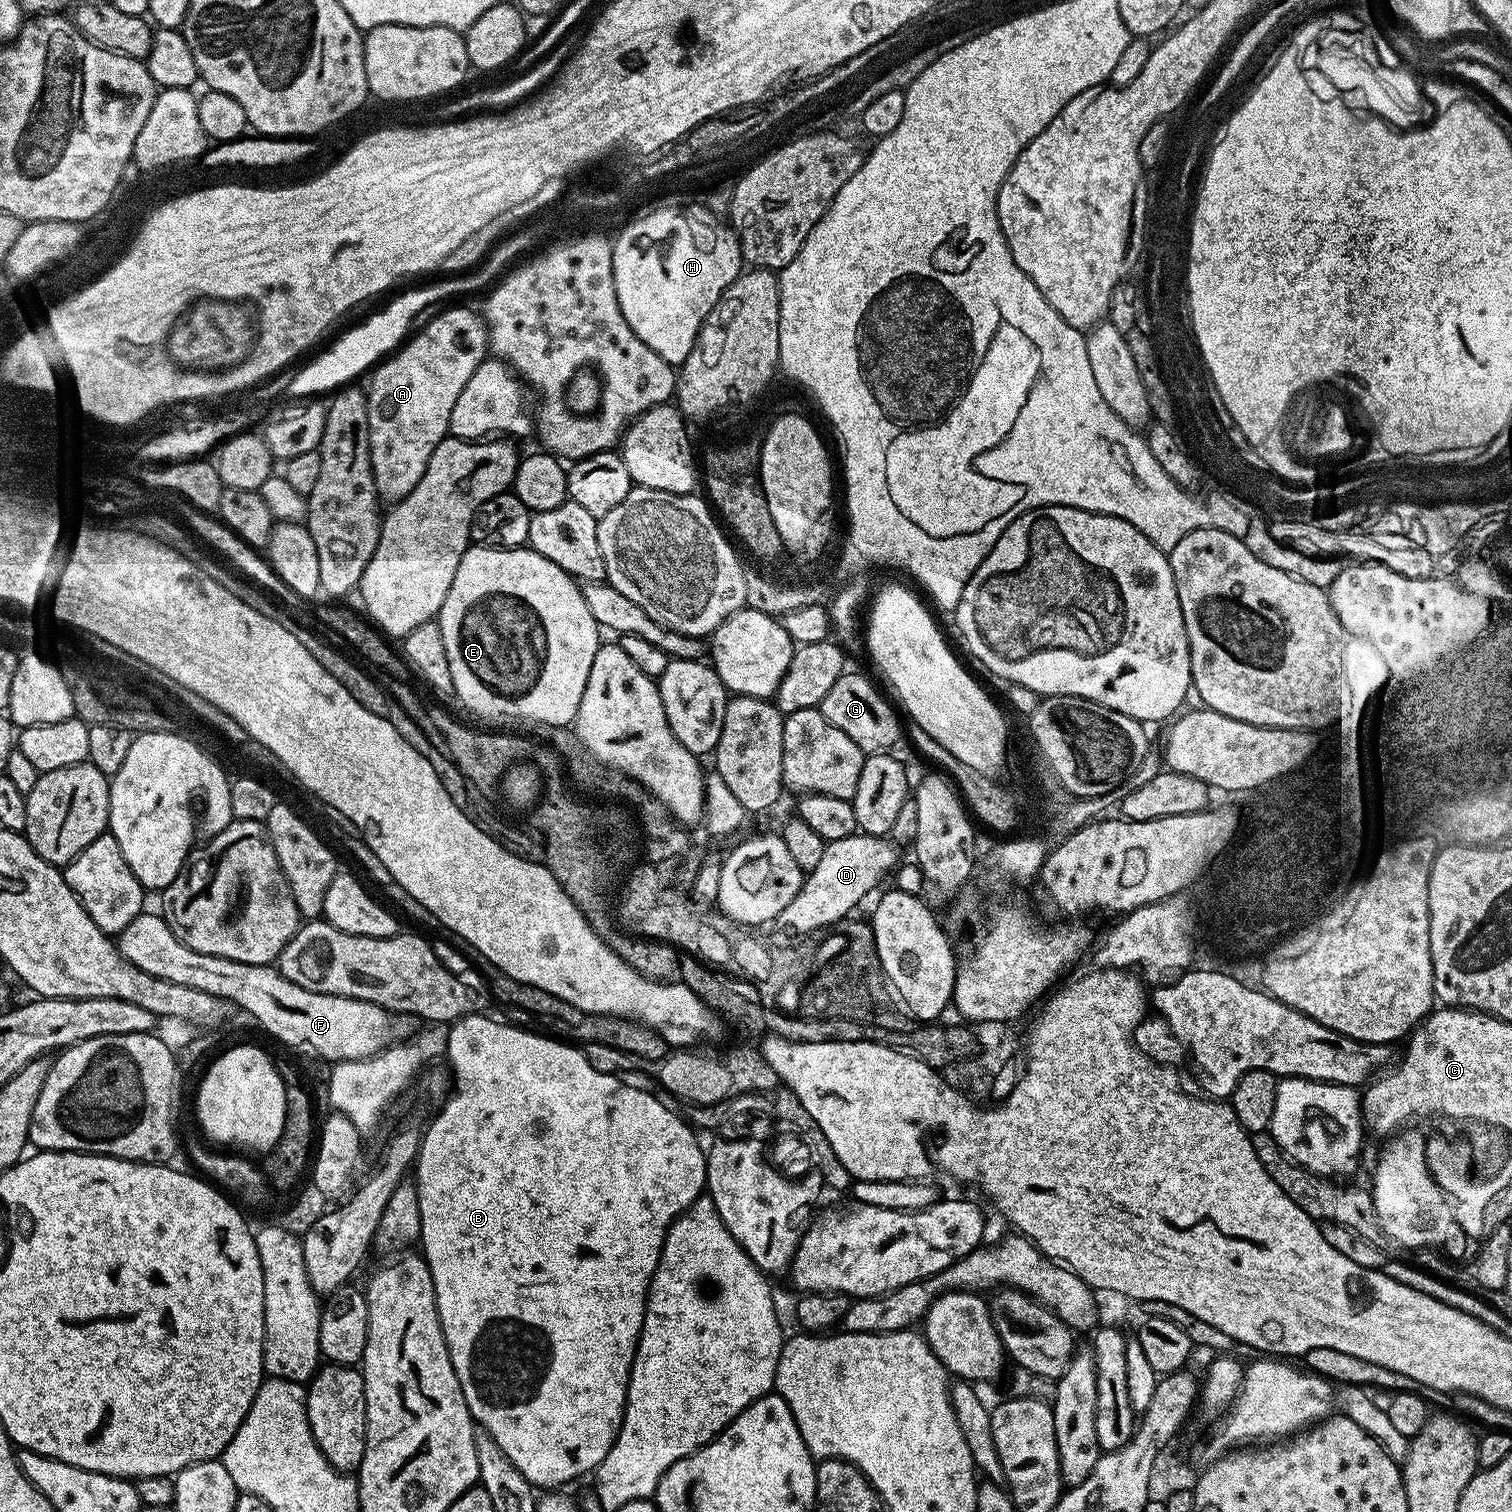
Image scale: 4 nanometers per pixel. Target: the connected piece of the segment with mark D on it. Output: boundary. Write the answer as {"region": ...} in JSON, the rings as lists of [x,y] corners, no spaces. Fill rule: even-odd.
{"region":[[[857,834],[827,841],[818,866],[805,875],[804,885],[798,890],[794,902],[776,916],[774,927],[780,932],[789,932],[794,936],[792,938],[801,938],[819,927],[831,929],[841,919],[840,924],[853,915],[851,912],[875,890],[876,884],[883,882],[884,875],[888,871],[889,875],[901,863],[900,852],[888,836]]]}

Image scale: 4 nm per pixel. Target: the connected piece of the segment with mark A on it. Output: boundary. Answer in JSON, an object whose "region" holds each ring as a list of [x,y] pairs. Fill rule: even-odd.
{"region":[[[464,306],[437,311],[437,316],[421,332],[413,331],[371,373],[372,385],[366,388],[368,437],[374,482],[381,501],[402,500],[418,486],[428,469],[430,454],[449,435],[450,410],[454,410],[458,394],[462,394],[466,382],[470,382],[470,374],[489,355],[488,325],[483,315],[460,307]]]}

